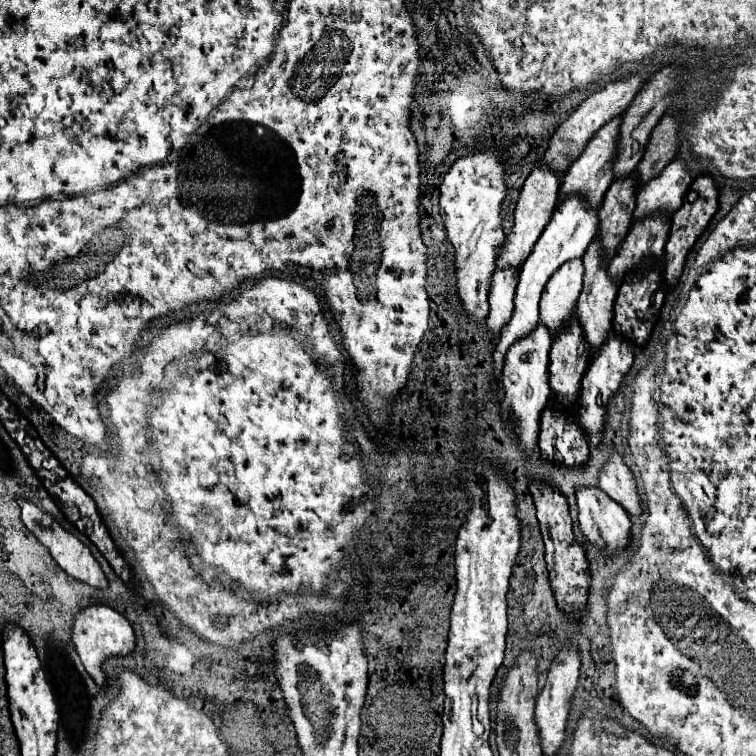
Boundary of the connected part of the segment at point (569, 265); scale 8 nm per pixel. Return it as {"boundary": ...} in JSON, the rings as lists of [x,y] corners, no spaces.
{"boundary":[[[569,259],[565,261],[547,281],[541,295],[541,321],[549,327],[551,333],[559,331],[567,319],[575,315],[577,295],[583,285],[583,261]]]}

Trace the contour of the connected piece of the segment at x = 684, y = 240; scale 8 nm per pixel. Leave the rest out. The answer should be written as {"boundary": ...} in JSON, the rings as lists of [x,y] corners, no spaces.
{"boundary":[[[701,173],[693,181],[693,185],[689,185],[689,191],[683,197],[683,205],[673,213],[673,217],[671,217],[671,231],[669,231],[669,239],[667,239],[667,245],[665,245],[665,281],[669,283],[669,287],[673,287],[677,283],[677,279],[679,279],[679,275],[683,271],[683,263],[685,263],[687,251],[693,247],[697,237],[707,227],[709,219],[715,215],[715,211],[717,211],[717,197],[719,197],[719,189],[717,189],[715,179],[711,175],[707,175],[707,173]]]}

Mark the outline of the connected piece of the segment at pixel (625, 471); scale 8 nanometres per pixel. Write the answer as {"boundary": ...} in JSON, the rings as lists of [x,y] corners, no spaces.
{"boundary":[[[619,453],[609,455],[599,471],[599,487],[613,497],[629,515],[639,515],[641,505],[635,493],[635,479]]]}

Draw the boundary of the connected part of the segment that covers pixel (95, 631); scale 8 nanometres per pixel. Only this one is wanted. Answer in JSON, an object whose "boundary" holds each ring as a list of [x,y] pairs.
{"boundary":[[[91,605],[81,609],[73,617],[73,645],[87,673],[93,677],[97,685],[103,685],[105,683],[105,677],[101,671],[103,661],[111,655],[127,655],[135,645],[135,635],[133,635],[131,623],[121,613],[117,613],[109,605]]]}

